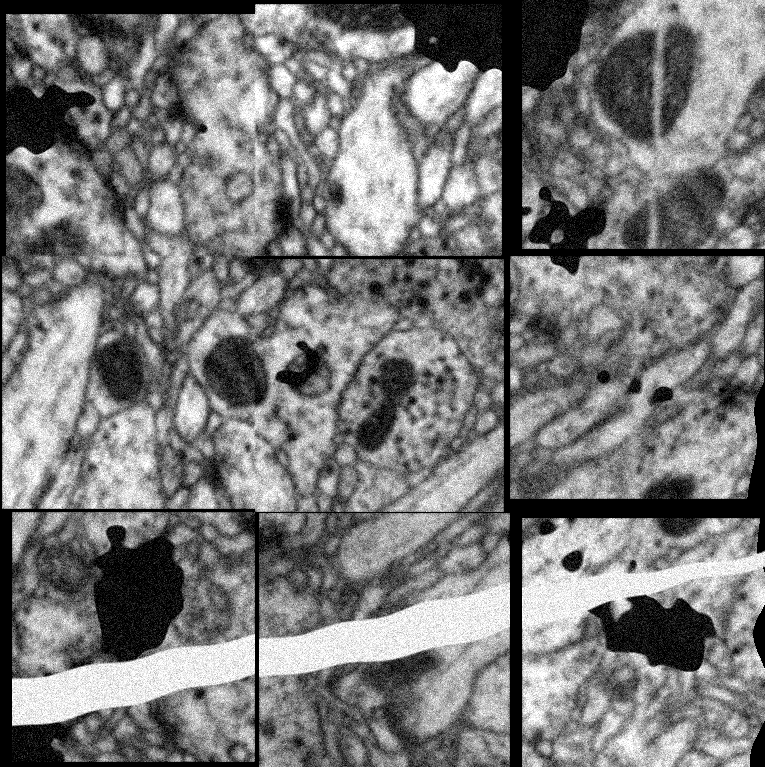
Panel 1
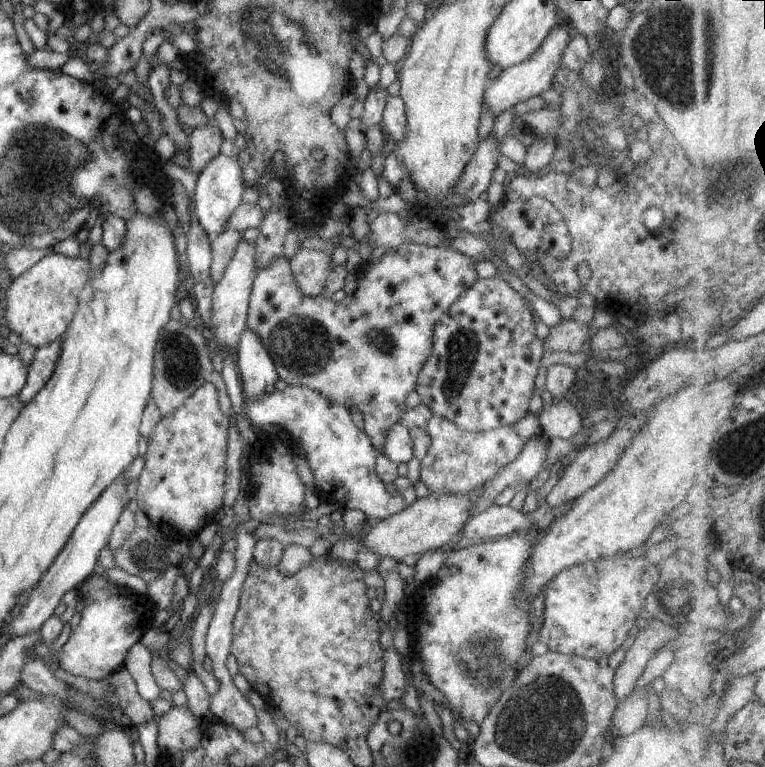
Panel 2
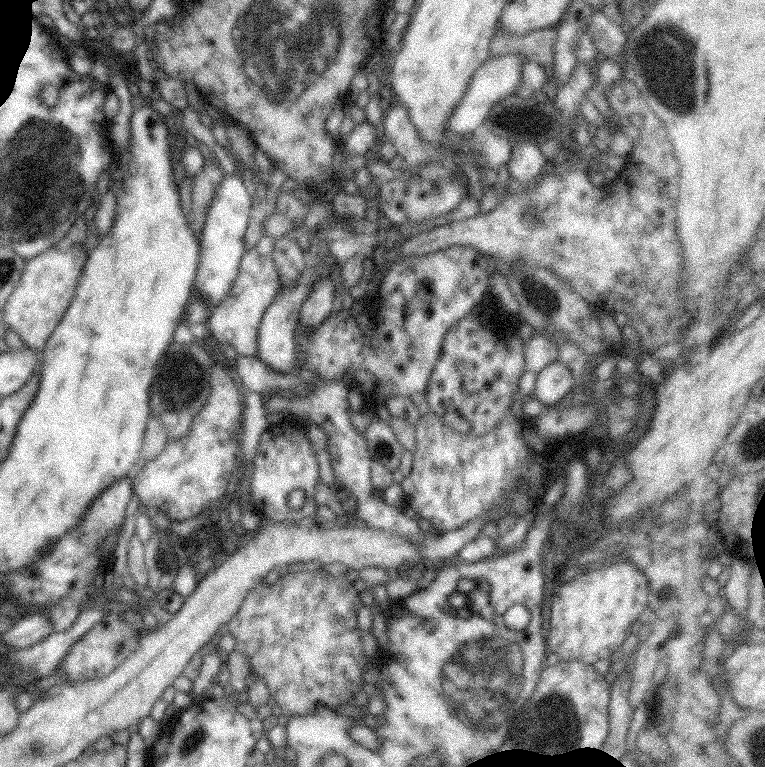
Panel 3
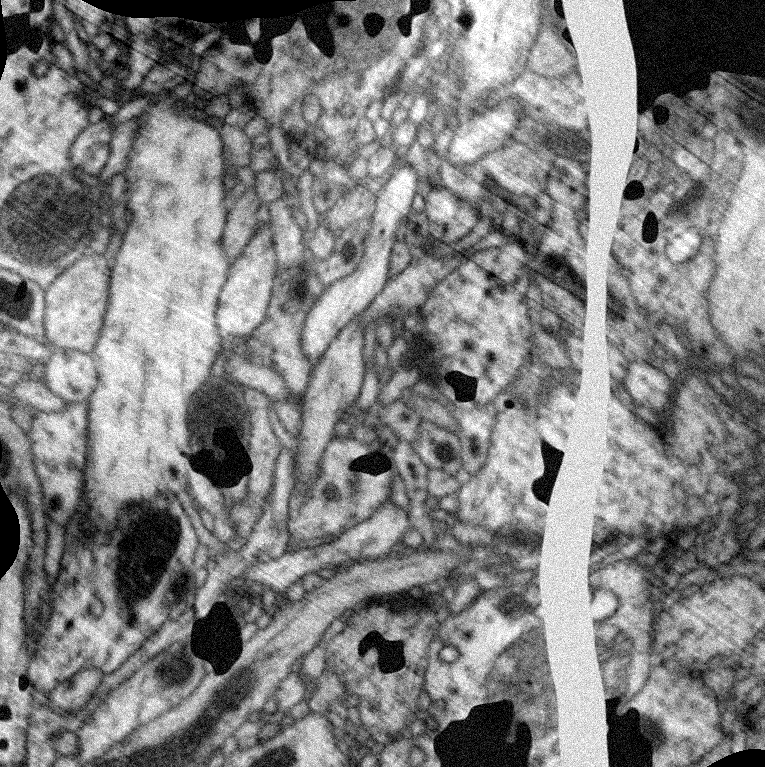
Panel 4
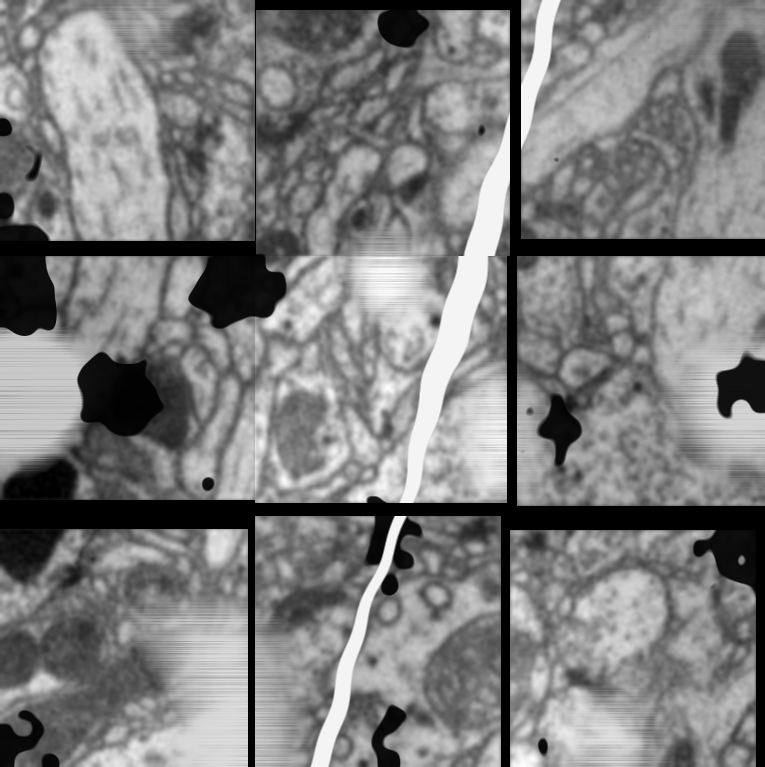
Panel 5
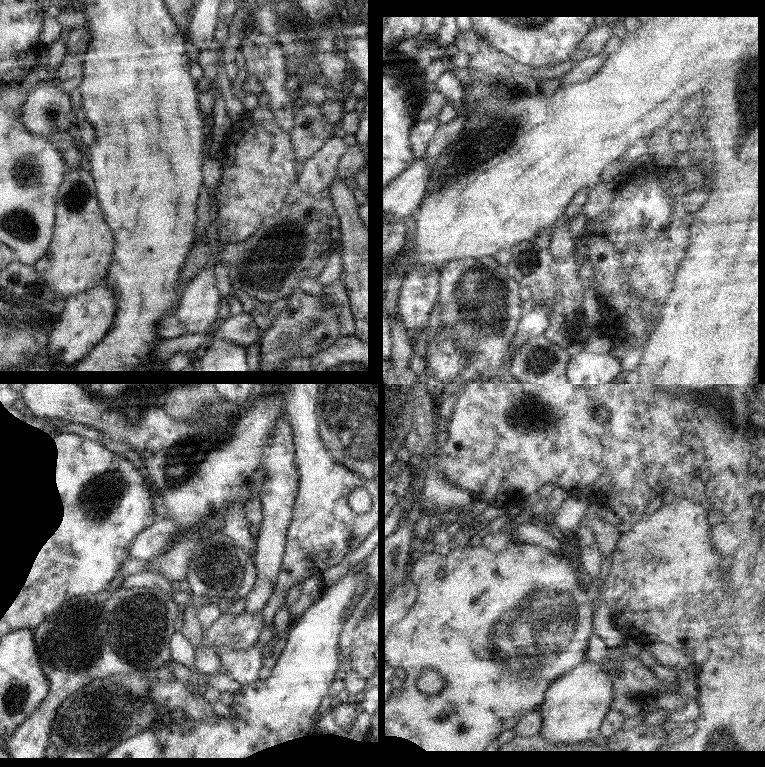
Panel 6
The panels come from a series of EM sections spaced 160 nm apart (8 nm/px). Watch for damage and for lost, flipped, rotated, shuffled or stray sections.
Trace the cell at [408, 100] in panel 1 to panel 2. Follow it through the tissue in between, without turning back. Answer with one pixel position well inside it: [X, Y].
[524, 24]

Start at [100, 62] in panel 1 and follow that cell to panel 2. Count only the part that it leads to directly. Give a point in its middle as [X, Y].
[131, 6]

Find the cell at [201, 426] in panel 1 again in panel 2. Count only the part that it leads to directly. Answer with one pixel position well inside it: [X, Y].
[258, 376]

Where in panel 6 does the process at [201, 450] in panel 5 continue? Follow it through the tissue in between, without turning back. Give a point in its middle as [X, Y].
[305, 326]

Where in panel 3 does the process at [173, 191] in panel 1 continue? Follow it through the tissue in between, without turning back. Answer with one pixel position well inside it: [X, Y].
[222, 247]

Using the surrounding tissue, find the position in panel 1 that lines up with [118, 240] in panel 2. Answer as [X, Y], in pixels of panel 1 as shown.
[60, 261]

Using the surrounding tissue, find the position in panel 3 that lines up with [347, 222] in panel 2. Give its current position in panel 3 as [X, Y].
[354, 227]

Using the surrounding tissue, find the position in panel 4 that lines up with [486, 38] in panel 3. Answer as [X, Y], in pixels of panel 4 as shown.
[526, 56]

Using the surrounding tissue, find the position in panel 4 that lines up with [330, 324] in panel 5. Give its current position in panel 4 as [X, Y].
[391, 350]

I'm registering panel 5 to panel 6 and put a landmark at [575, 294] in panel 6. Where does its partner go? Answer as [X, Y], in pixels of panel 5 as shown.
[567, 290]

